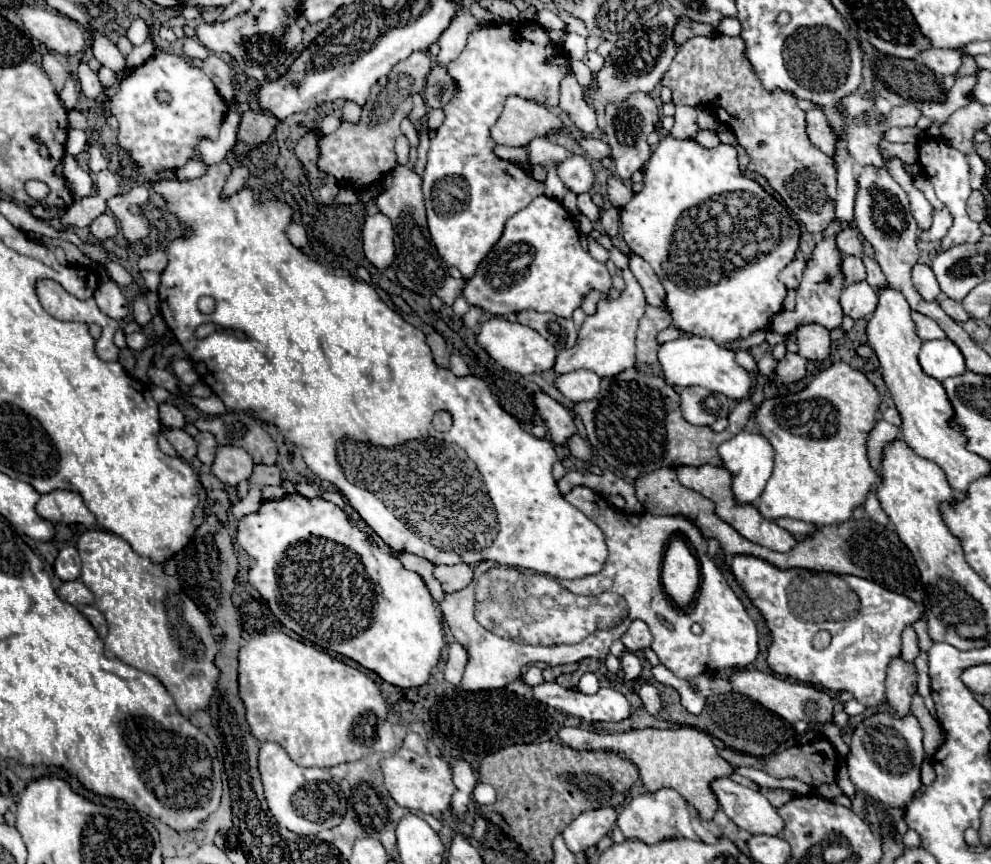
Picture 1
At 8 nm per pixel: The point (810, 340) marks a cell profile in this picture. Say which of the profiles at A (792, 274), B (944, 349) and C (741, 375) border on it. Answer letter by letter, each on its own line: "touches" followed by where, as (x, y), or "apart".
A: apart
B: apart
C: apart

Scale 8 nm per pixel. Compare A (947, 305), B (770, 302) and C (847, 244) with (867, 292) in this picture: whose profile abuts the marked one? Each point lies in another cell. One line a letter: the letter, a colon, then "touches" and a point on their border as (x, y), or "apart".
A: apart
B: apart
C: apart

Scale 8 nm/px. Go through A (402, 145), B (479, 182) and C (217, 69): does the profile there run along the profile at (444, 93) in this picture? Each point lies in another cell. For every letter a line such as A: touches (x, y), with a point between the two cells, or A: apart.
A: apart
B: touches (451, 75)
C: apart

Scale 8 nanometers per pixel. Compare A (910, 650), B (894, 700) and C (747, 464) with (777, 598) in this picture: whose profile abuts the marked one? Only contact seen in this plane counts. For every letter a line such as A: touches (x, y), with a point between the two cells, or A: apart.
A: touches (901, 636)
B: touches (886, 675)
C: apart

